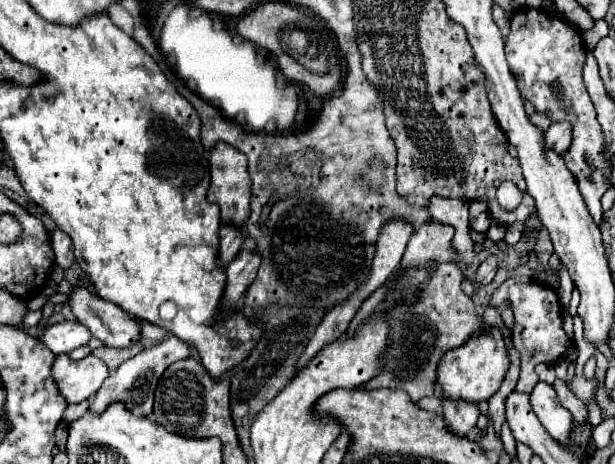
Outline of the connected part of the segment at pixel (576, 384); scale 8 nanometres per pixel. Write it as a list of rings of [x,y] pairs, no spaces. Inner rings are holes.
[[[576,374],[572,380],[572,392],[582,402],[594,402],[594,388],[596,388],[596,378],[586,378],[584,374]]]

